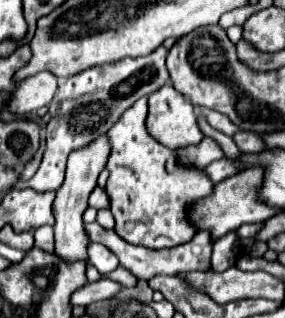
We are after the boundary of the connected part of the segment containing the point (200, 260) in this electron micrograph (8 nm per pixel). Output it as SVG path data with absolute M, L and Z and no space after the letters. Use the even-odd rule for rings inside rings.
M96 221L86 225L86 233L90 241L102 243L108 249L112 249L112 253L118 257L120 265L128 271L132 271L138 279L152 279L152 275L180 275L180 273L188 273L188 271L206 271L210 265L210 255L212 255L212 235L208 235L208 231L198 231L196 239L178 245L176 249L160 249L160 251L152 251L146 247L138 247L138 245L130 245L124 243L124 239L120 239L116 235L116 231L108 231L104 227L100 227Z

